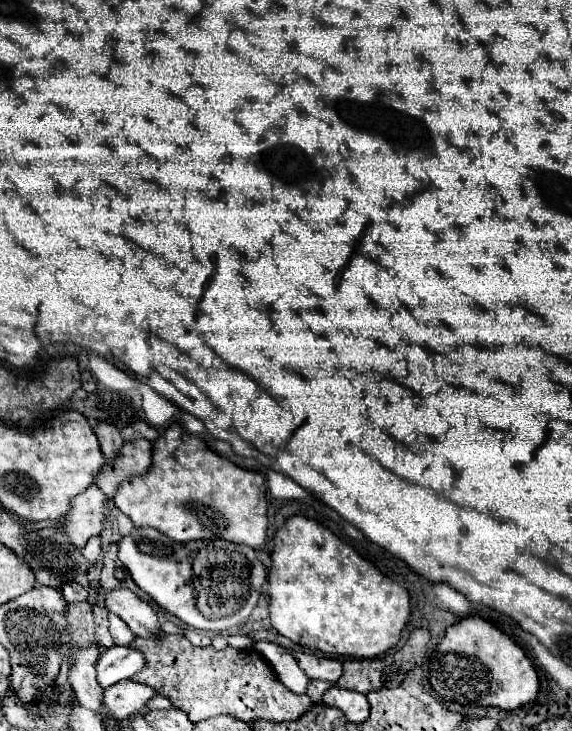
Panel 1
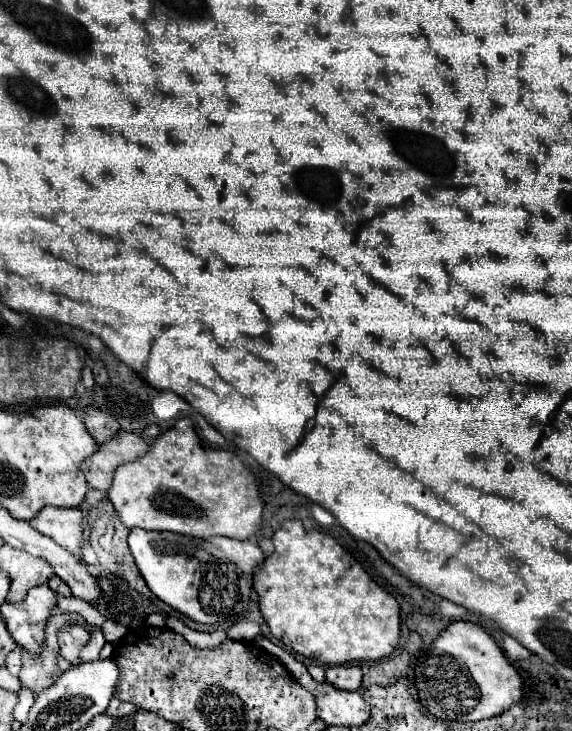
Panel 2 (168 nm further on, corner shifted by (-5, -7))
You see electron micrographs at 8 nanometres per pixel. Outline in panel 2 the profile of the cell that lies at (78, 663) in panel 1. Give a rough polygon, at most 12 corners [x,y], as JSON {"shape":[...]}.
{"shape":[[70,626],[58,634],[62,658],[80,664],[90,632]]}

